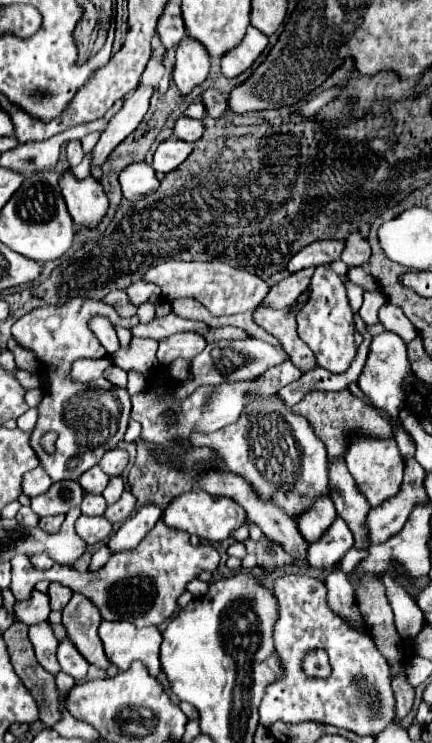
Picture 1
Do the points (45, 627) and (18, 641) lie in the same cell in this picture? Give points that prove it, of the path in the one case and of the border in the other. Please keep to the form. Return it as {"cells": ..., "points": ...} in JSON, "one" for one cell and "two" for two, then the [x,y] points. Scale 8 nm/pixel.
{"cells":"two","points":[[28,626],[29,641],[33,645],[37,661],[43,669],[56,676]]}

